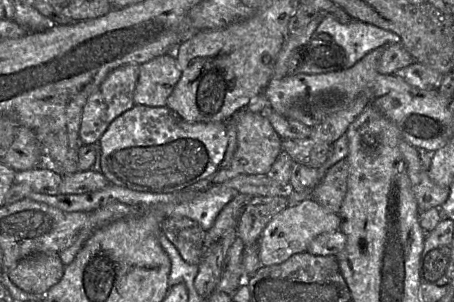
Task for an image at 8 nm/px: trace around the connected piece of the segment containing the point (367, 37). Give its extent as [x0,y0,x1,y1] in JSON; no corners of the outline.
[312,16,401,69]

